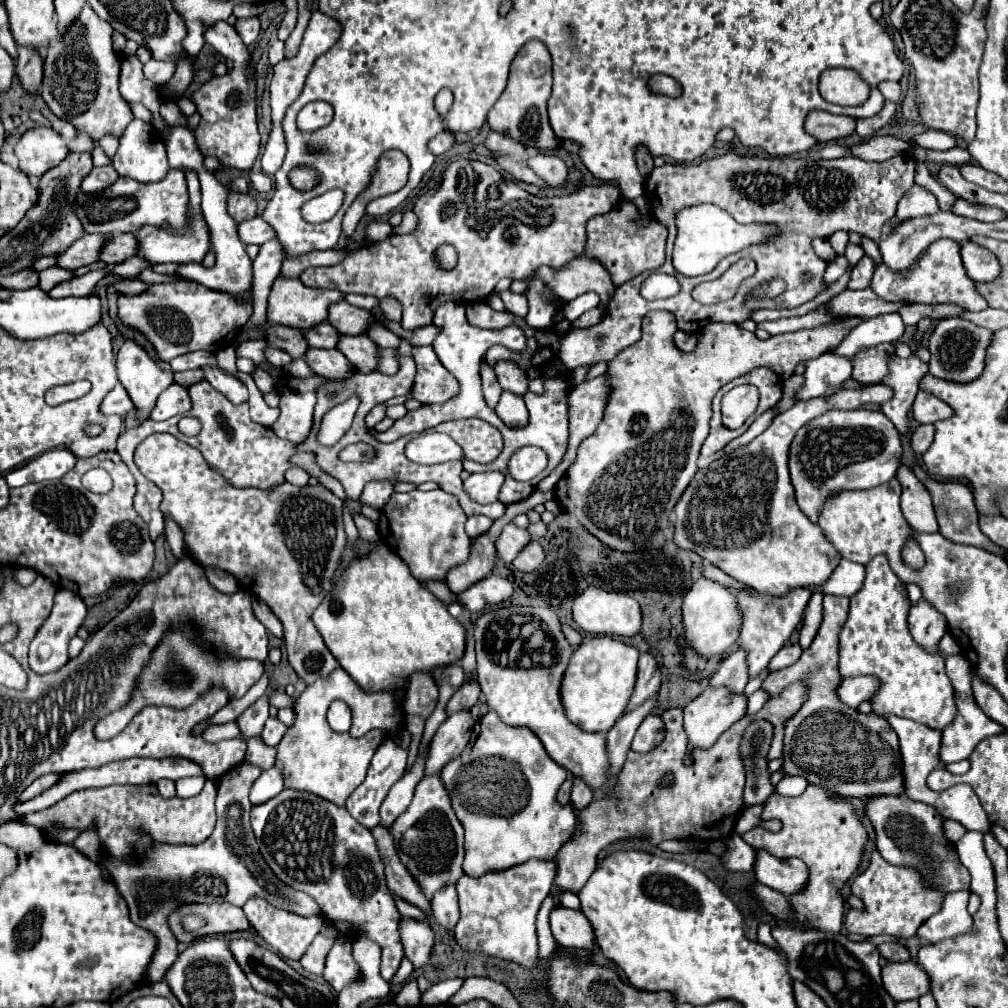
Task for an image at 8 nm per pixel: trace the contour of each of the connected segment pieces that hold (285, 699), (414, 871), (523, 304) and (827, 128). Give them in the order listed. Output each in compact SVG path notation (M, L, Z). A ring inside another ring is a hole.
M274 693L274 695L270 695L268 703L270 703L272 707L282 709L282 707L292 707L292 705L294 705L294 699L292 699L292 697L288 697L286 693Z
M440 775L424 777L416 785L412 803L394 821L394 825L390 827L390 831L394 833L394 837L398 837L398 843L400 843L402 835L406 833L406 829L418 827L418 825L422 825L422 843L420 845L416 843L416 847L412 845L406 851L402 851L398 847L398 857L404 863L404 867L410 871L410 875L414 877L414 881L420 885L422 893L430 901L436 891L444 889L446 885L456 885L458 879L466 875L464 869L462 869L462 861L464 861L464 827L458 821L458 817L454 815L454 809L450 805L448 793L442 789Z
M504 291L504 293L500 293L500 299L504 301L504 305L506 305L506 309L510 313L526 317L526 313L528 313L528 301L526 301L524 295L516 295L512 291Z
M812 111L806 117L804 127L808 135L812 135L820 143L824 143L824 141L840 139L840 137L854 133L856 119L846 117L846 115L832 115L826 111Z

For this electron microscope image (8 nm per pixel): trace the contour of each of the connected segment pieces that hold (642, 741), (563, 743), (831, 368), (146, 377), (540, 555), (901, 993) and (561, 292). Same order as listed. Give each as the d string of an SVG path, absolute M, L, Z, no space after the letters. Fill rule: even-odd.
M648 715L640 723L640 727L636 729L636 735L634 735L634 741L632 741L632 751L638 751L638 753L650 751L662 739L664 739L664 723L662 723L662 719L656 717L656 715Z
M522 605L500 607L498 611L482 613L472 625L472 635L476 641L478 685L486 697L486 703L498 713L498 717L506 725L514 725L514 727L524 725L524 727L532 729L538 735L538 739L544 743L548 755L558 765L562 765L564 769L582 777L592 789L602 789L602 785L606 781L606 767L608 767L606 747L604 747L606 737L600 733L596 735L596 733L582 731L580 727L570 723L562 711L558 689L560 689L562 673L568 665L572 647L568 645L568 641L564 639L562 631L560 631L558 617L546 607L530 607L530 609L522 607ZM514 615L524 615L524 617L534 615L546 625L548 637L554 643L556 663L552 663L550 667L544 667L544 665L514 667L514 663L508 663L506 647L510 647L514 643L514 637L510 635L514 631L514 621L512 621Z
M824 353L816 359L800 361L804 367L806 383L800 389L800 399L812 399L812 397L826 397L832 395L836 385L846 381L850 377L852 361L848 357L836 355L836 353Z
M126 341L122 345L116 357L116 365L118 379L134 403L136 419L144 423L150 419L160 393L174 383L174 373L162 371L134 341Z
M530 541L516 557L516 561L512 561L514 569L518 571L536 571L542 565L544 559L544 549L538 545L538 541Z
M888 961L882 967L882 981L884 981L884 989L896 1003L918 999L920 995L924 995L930 989L928 975L914 961L904 961L904 963Z
M578 257L576 261L568 263L564 271L542 267L538 275L540 279L548 281L548 285L552 285L552 291L566 303L586 291L594 291L600 295L602 307L606 307L612 299L612 293L616 291L608 269L598 259Z

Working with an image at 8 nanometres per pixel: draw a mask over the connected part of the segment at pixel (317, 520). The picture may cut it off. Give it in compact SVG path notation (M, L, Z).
M156 433L152 437L146 437L138 445L134 461L142 475L162 489L164 501L160 509L166 517L174 519L186 533L186 545L192 557L196 557L196 561L202 565L214 565L224 571L230 571L248 591L268 603L268 607L284 627L284 645L288 661L298 673L298 677L306 685L312 685L316 679L330 675L338 665L328 647L324 645L322 635L312 621L312 613L334 587L334 573L346 547L342 499L338 499L326 487L296 487L290 483L280 485L280 489L272 489L272 493L262 493L260 489L236 489L208 467L200 451L168 433Z

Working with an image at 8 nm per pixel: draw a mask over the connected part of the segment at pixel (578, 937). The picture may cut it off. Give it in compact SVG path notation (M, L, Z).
M556 905L550 911L550 927L556 943L562 947L580 947L590 951L594 945L592 925L582 911Z

